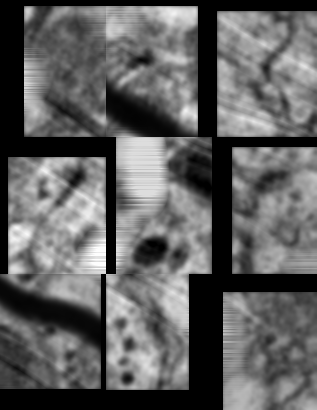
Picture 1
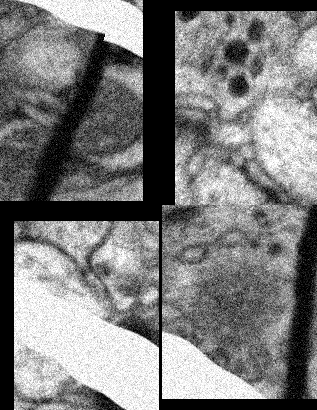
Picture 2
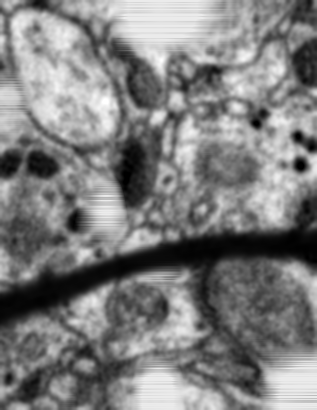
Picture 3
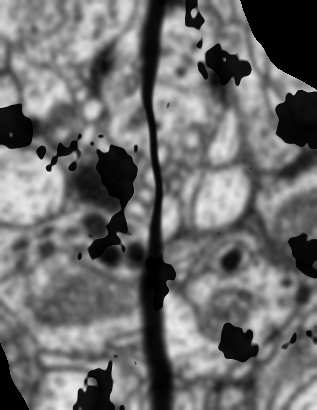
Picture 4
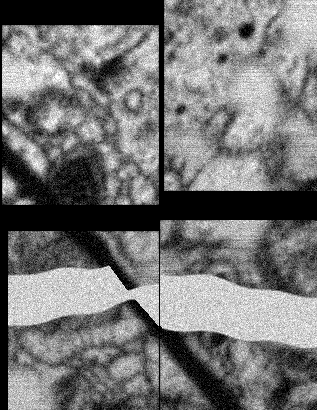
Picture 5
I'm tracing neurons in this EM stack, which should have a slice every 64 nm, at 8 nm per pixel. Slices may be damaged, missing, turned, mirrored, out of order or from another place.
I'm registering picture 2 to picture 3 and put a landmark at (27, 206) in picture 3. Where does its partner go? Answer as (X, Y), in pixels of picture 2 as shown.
(213, 33)

